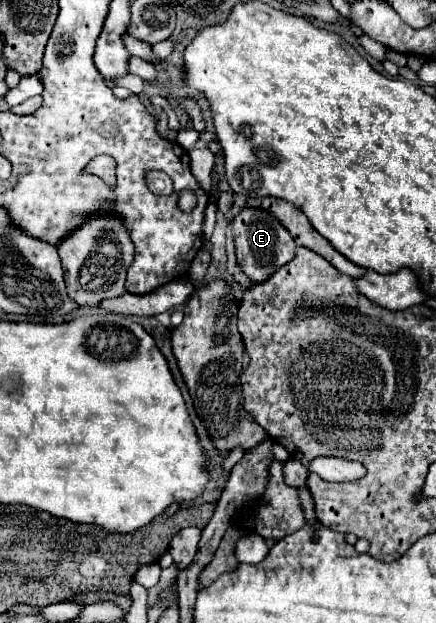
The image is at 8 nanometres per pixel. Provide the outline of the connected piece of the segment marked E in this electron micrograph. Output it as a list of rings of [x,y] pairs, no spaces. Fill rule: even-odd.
[[[243,207],[239,215],[233,221],[233,235],[235,235],[235,249],[237,249],[237,261],[241,263],[241,269],[249,277],[251,283],[265,281],[271,273],[275,273],[281,265],[291,261],[295,257],[295,241],[291,233],[269,213],[259,207]]]

